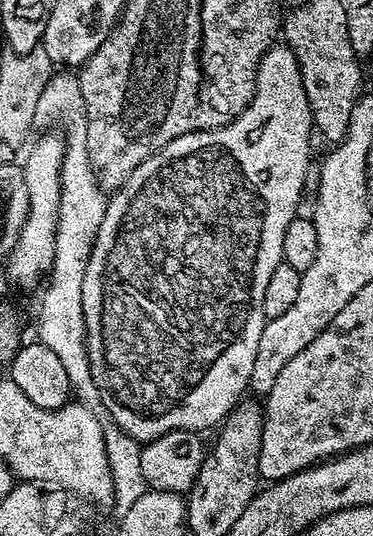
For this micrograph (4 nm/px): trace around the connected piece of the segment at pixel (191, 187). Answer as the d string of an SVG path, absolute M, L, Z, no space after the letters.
M274 46L266 52L257 68L257 88L253 100L237 118L224 128L212 128L209 132L192 132L167 142L143 166L139 166L127 178L127 182L108 197L103 222L95 238L95 246L89 255L87 270L83 274L83 318L85 352L89 356L91 378L101 395L100 407L105 408L108 419L118 424L131 439L148 442L167 434L171 430L212 429L220 425L229 411L242 400L249 388L251 366L255 366L255 350L259 350L259 334L263 334L263 293L275 266L283 261L283 234L287 226L298 215L301 195L305 192L305 179L309 176L309 139L315 136L312 111L307 94L304 93L303 78L300 77L299 62L292 50L286 46Z

